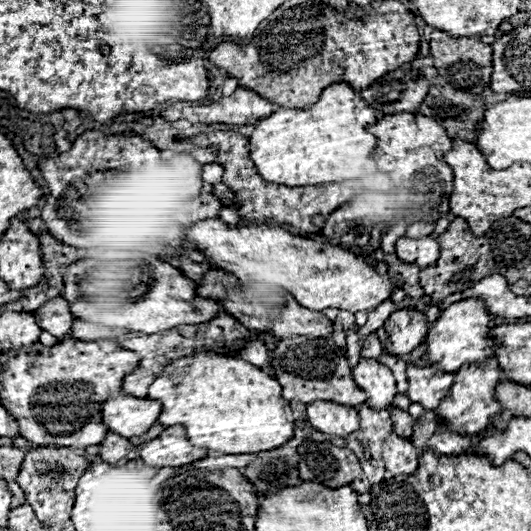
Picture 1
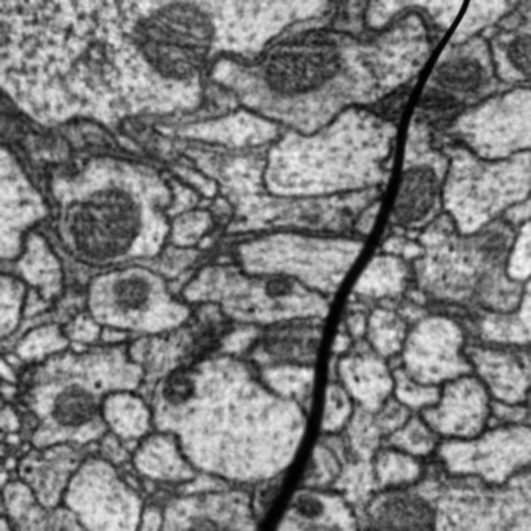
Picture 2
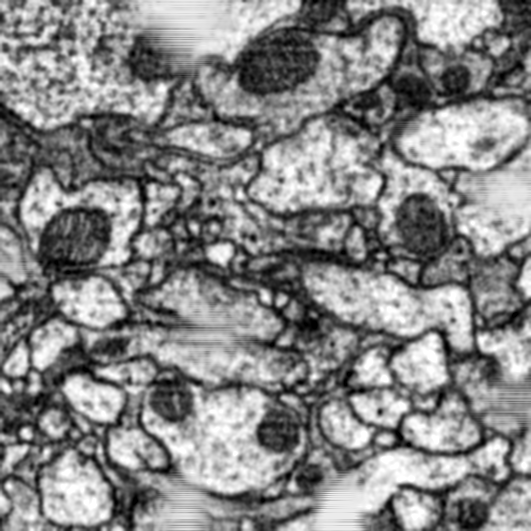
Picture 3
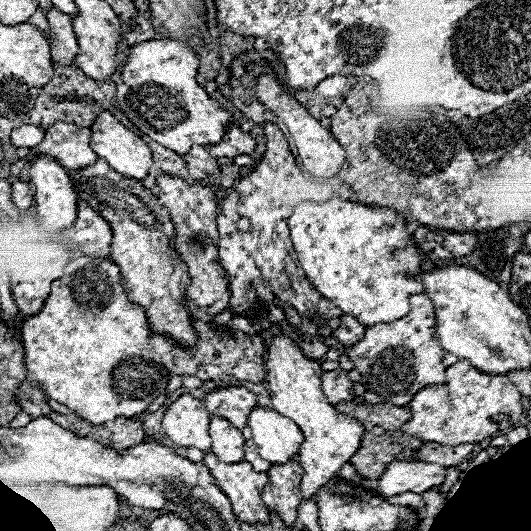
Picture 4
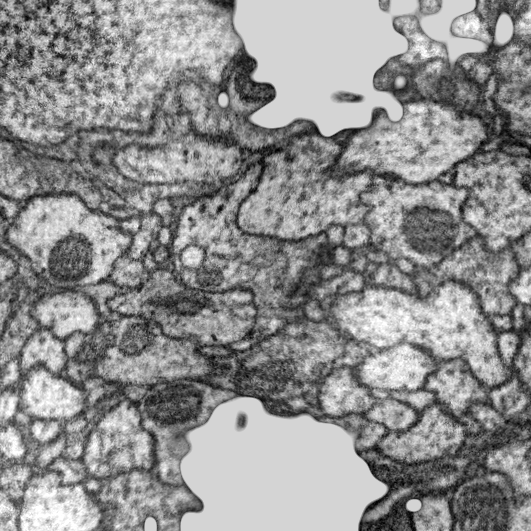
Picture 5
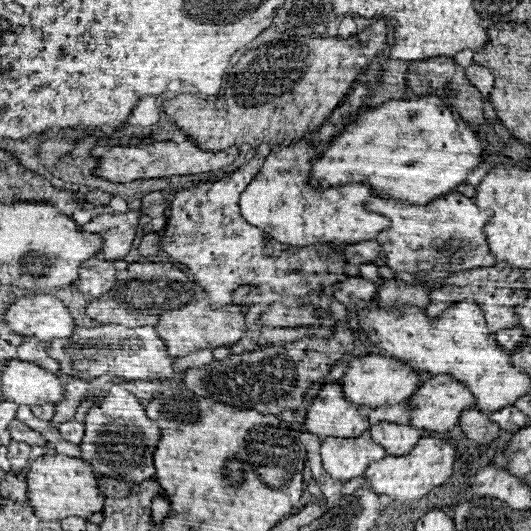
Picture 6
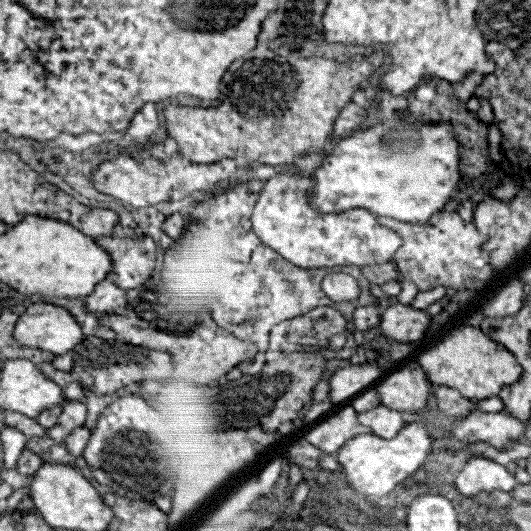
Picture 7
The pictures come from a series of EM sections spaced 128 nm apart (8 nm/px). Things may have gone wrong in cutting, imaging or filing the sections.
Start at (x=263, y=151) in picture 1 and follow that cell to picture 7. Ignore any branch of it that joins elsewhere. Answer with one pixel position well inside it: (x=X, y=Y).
(x=312, y=240)

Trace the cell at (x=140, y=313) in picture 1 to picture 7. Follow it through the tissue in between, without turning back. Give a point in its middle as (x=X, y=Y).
(x=46, y=327)

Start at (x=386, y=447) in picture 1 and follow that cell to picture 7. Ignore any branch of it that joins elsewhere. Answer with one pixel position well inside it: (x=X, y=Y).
(x=432, y=518)

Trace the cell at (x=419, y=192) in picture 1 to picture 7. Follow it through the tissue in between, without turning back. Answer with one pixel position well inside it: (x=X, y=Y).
(x=445, y=253)

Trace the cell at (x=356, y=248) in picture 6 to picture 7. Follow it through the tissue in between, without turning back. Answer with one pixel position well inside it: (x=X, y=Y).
(x=381, y=275)

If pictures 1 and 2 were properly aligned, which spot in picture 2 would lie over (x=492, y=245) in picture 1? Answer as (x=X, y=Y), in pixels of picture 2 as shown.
(x=479, y=242)

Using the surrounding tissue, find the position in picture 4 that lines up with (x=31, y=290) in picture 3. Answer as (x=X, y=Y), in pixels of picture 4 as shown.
(x=99, y=99)

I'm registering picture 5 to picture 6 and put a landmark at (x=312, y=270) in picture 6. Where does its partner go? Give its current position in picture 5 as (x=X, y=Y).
(x=307, y=276)

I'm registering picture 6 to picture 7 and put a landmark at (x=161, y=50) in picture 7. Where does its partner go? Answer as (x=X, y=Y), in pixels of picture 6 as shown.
(x=159, y=47)

